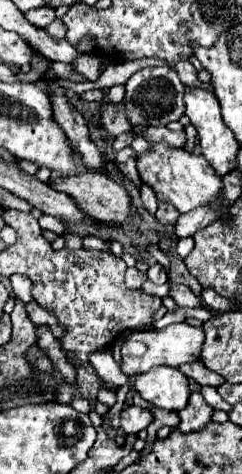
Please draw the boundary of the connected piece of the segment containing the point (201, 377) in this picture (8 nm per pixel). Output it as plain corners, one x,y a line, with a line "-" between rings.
194,361
190,363
190,373
186,373
190,379
194,379
198,385
212,385
218,387
224,383
224,379
220,375
214,375
214,371
210,371
202,361

